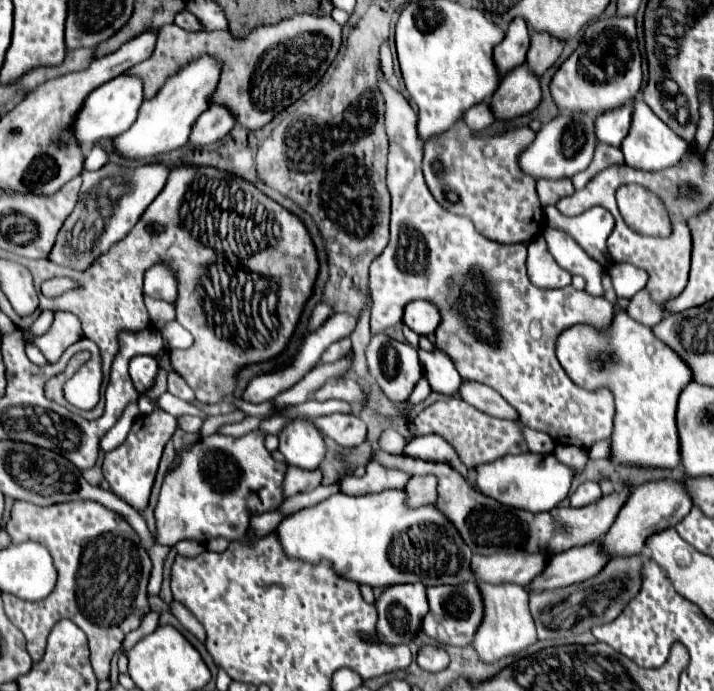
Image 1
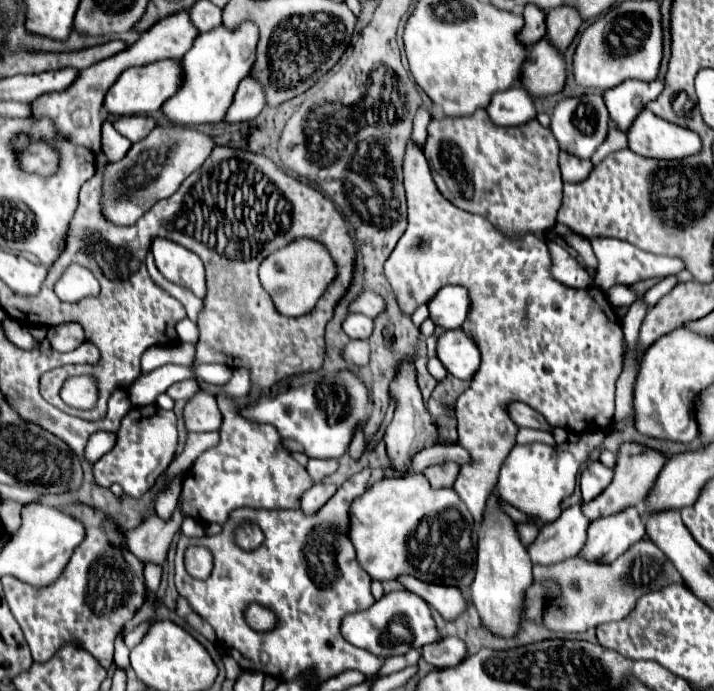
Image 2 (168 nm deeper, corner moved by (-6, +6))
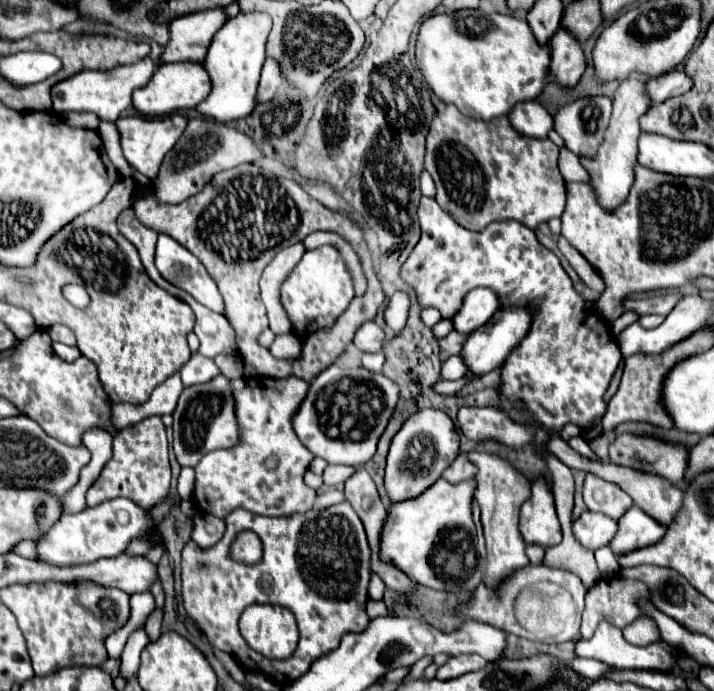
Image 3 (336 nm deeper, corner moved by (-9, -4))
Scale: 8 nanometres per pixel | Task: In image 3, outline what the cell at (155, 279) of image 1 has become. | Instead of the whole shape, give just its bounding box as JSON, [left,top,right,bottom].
[155,234,225,314]

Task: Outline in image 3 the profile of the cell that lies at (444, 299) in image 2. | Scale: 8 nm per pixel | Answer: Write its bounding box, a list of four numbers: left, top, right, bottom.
[453,288,501,334]

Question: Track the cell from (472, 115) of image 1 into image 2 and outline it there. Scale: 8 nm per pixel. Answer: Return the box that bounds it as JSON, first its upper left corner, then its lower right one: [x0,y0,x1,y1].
[486,84,536,126]

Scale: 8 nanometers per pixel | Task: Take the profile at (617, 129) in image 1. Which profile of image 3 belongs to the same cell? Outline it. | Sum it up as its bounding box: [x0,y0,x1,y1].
[647,68,693,104]

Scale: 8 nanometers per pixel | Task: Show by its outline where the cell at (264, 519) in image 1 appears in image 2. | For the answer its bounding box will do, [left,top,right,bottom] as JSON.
[300,482,336,514]

